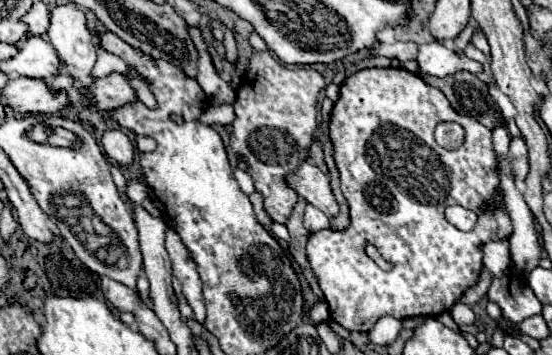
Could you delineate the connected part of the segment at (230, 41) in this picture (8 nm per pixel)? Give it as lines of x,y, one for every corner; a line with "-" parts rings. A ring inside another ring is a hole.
225,30
225,38
223,38
223,44
225,44
225,50
227,50
227,60
229,62
237,62
237,42
233,38
233,32
231,30

